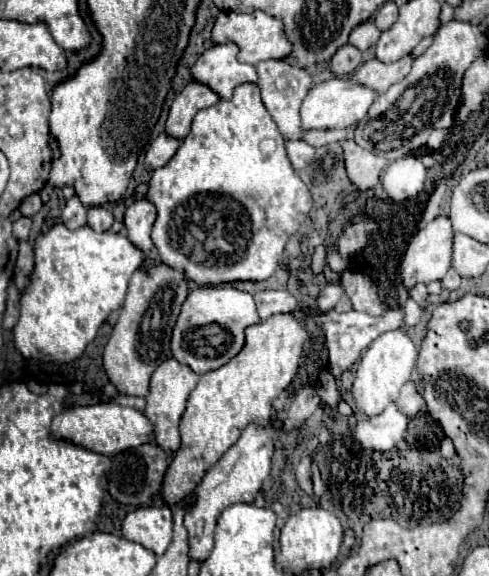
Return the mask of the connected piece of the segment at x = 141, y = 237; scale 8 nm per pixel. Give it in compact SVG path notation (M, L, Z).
M137 199L125 211L127 237L129 237L129 241L133 241L133 245L137 245L145 253L149 253L153 249L151 229L153 229L155 219L157 219L157 209L147 199Z

